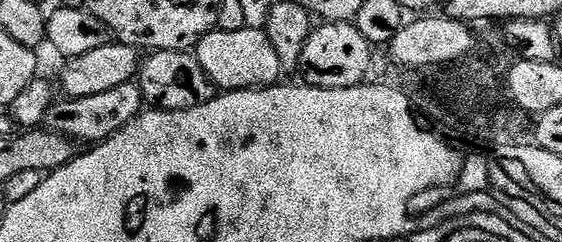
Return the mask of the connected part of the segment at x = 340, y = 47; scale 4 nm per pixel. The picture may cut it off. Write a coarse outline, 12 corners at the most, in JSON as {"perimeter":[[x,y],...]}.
{"perimeter":[[347,21],[318,24],[299,66],[317,89],[370,80],[374,46]]}

